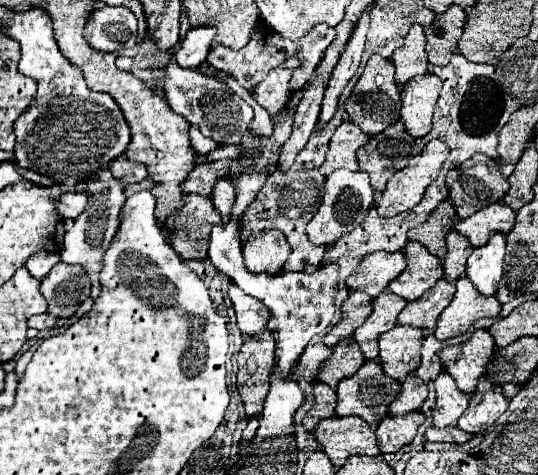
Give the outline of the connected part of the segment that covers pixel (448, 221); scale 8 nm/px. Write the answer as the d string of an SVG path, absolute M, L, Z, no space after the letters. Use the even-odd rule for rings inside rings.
M444 200L432 210L432 214L428 216L428 220L424 224L414 226L408 232L408 240L420 242L428 248L428 252L432 252L438 258L444 258L446 234L450 232L454 218L456 218L456 212L452 208L452 202Z

